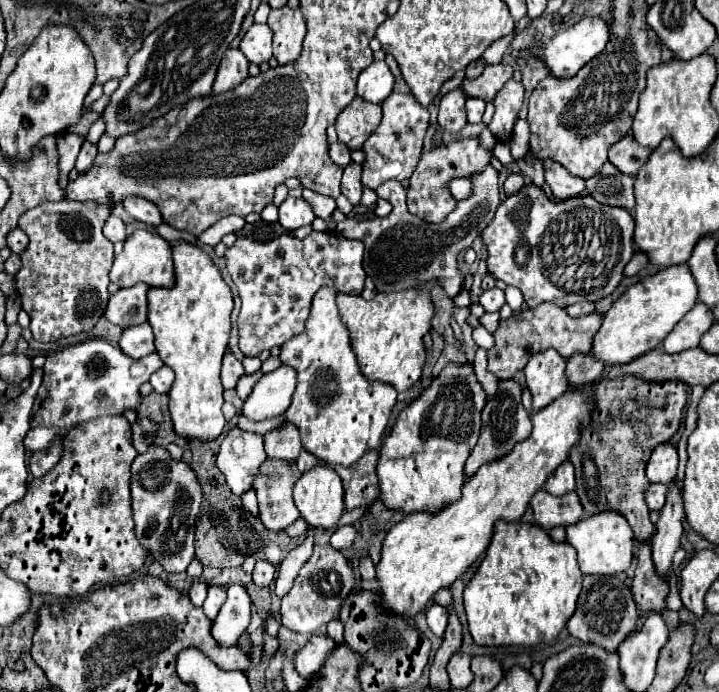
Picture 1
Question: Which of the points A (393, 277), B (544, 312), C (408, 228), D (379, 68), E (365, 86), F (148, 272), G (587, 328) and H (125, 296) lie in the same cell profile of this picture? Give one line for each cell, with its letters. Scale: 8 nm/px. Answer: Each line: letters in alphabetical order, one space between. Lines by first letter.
A C
B G
D E
F
H

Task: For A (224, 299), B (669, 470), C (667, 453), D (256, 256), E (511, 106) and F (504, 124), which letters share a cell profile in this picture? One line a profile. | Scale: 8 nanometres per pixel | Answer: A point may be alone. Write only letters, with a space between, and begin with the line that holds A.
A
B C
D
E F

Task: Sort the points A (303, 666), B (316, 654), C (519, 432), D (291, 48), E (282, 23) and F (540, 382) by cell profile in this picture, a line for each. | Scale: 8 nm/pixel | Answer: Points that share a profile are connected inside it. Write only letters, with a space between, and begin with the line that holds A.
A B
C
D E
F

